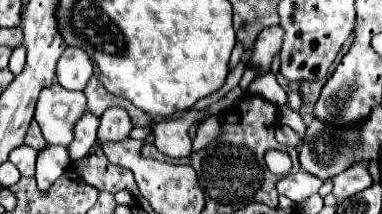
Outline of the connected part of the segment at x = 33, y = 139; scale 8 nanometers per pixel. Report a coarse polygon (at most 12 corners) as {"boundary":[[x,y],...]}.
{"boundary":[[35,122],[29,126],[25,144],[35,150],[47,146]]}

